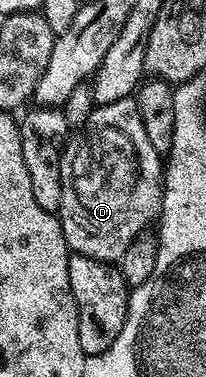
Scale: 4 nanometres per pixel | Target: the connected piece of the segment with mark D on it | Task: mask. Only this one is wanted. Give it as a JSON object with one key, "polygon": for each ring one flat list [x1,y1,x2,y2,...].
{"polygon":[[132,97,118,99,114,103,96,105,88,121,83,125,80,142,66,161,66,176,62,187,60,204,60,226,69,250,73,254,107,261,119,262,120,256,130,247,132,240,141,236,148,224,160,215,160,204,164,198,162,155,150,143,149,136,139,117,139,107]]}

